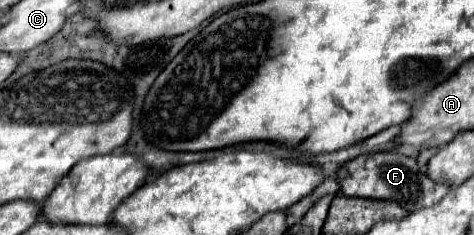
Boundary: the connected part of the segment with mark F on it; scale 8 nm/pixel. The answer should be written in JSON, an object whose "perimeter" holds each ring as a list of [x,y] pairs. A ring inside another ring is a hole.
{"perimeter":[[[379,151],[371,155],[359,155],[337,171],[337,181],[341,187],[341,193],[347,197],[367,197],[367,199],[393,199],[407,211],[417,211],[423,207],[431,207],[433,203],[439,203],[443,195],[449,191],[445,185],[433,183],[417,165],[413,157],[393,153],[393,151]]]}

